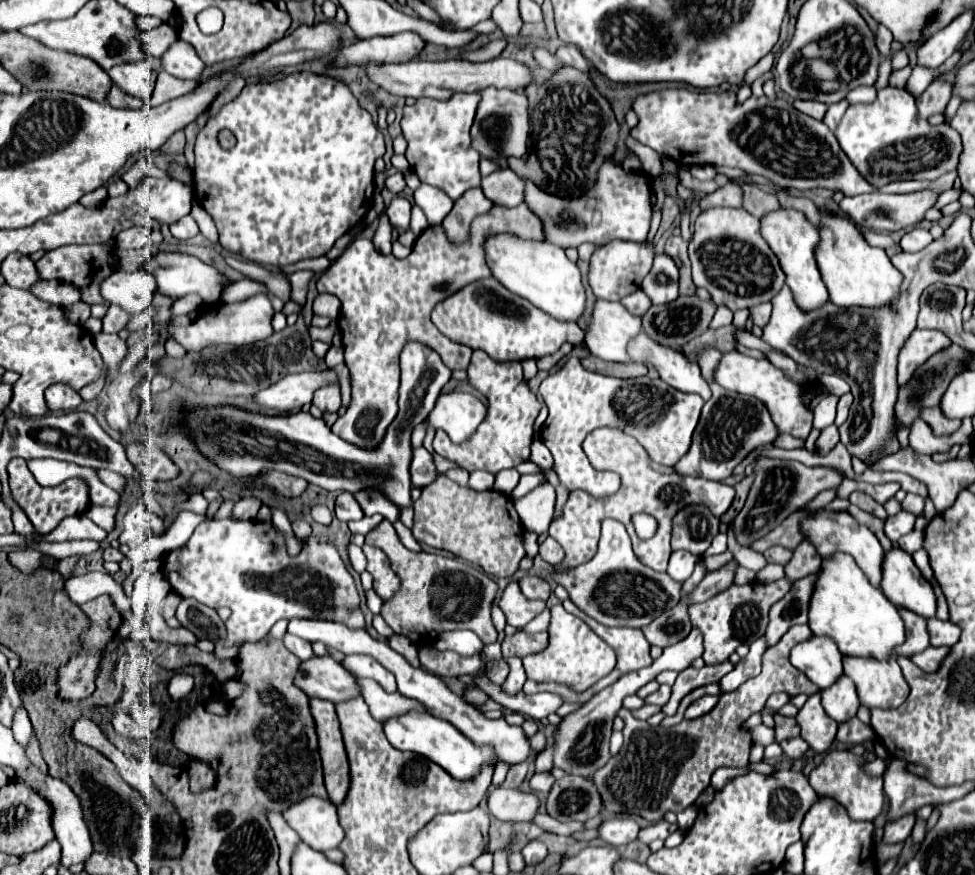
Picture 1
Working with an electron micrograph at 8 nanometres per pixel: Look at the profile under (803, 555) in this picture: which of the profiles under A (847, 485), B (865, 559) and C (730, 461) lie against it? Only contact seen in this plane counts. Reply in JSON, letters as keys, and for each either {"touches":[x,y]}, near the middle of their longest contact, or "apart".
{"A":"apart","B":{"touches":[815,547]},"C":"apart"}

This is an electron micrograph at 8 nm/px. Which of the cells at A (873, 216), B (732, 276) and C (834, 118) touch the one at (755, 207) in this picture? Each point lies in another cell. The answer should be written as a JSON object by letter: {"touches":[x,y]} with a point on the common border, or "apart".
{"A":"apart","B":{"touches":[751,213]},"C":"apart"}

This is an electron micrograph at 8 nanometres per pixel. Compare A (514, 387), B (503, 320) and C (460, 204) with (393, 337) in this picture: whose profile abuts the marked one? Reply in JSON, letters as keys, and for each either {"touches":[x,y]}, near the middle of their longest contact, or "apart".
{"A":{"touches":[470,359]},"B":{"touches":[444,300]},"C":{"touches":[470,229]}}

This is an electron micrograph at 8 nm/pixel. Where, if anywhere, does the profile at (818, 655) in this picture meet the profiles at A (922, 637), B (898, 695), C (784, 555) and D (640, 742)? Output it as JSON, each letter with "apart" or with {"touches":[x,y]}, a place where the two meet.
{"A":"apart","B":{"touches":[843,666]},"C":"apart","D":{"touches":[798,668]}}

